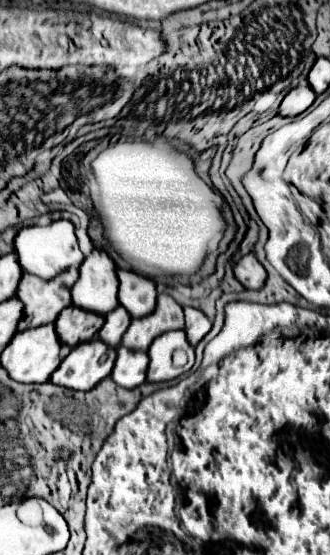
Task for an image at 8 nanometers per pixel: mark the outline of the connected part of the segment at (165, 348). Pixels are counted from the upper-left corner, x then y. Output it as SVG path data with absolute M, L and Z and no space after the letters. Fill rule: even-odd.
M171 330L167 334L161 334L159 338L155 338L155 342L149 346L149 368L147 368L147 380L149 382L169 382L179 378L181 374L189 372L191 366L195 364L195 352L187 342L187 336L183 330ZM185 348L187 350L187 364L181 368L175 368L171 362L171 356L175 350Z

